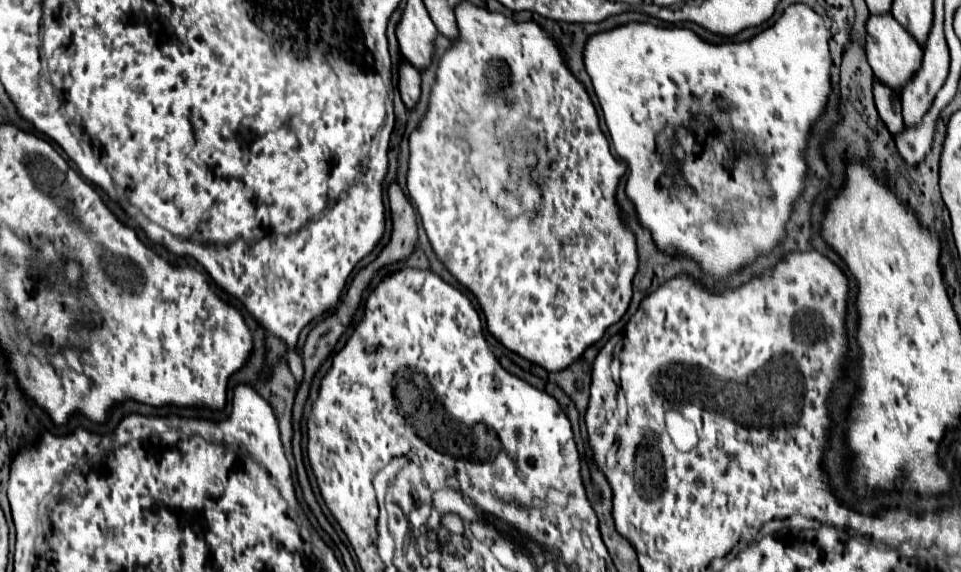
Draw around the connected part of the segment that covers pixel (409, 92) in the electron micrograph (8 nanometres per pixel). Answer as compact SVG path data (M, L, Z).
M403 63L399 69L399 91L407 109L415 109L421 97L421 75L409 63Z

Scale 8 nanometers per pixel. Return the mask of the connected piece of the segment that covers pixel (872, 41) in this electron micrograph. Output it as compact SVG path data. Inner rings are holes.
M871 15L867 21L867 59L875 73L875 77L885 83L887 87L893 87L897 93L901 93L901 87L909 83L913 77L913 71L921 65L923 49L919 43L893 19L893 15Z

